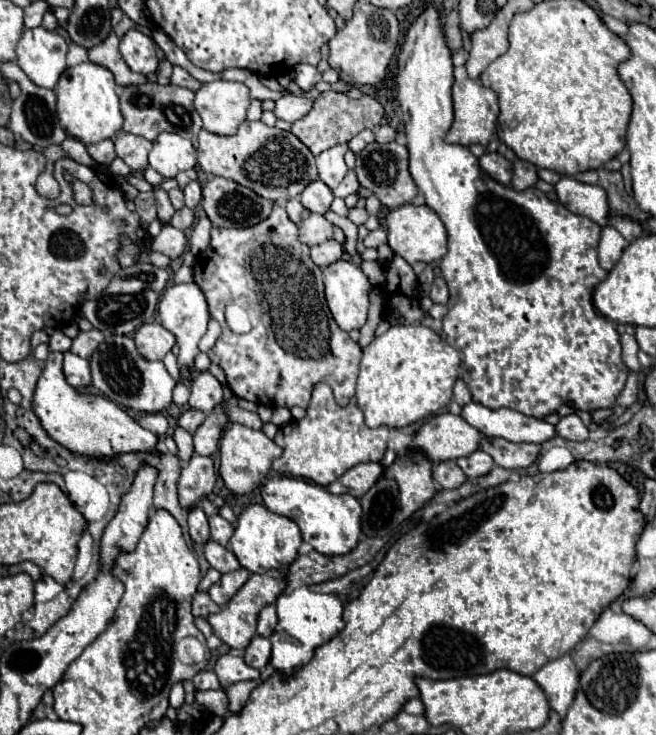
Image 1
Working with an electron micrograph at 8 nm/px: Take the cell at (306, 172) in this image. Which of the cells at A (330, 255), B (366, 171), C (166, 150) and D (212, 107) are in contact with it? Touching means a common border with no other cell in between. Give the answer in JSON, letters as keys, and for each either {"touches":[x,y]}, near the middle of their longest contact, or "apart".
{"A":"apart","B":"apart","C":{"touches":[196,159]},"D":{"touches":[223,134]}}

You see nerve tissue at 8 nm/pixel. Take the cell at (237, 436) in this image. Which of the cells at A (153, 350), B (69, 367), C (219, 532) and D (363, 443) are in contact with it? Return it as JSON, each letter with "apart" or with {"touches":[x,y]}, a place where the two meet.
{"A":"apart","B":"apart","C":"apart","D":{"touches":[280,455]}}

